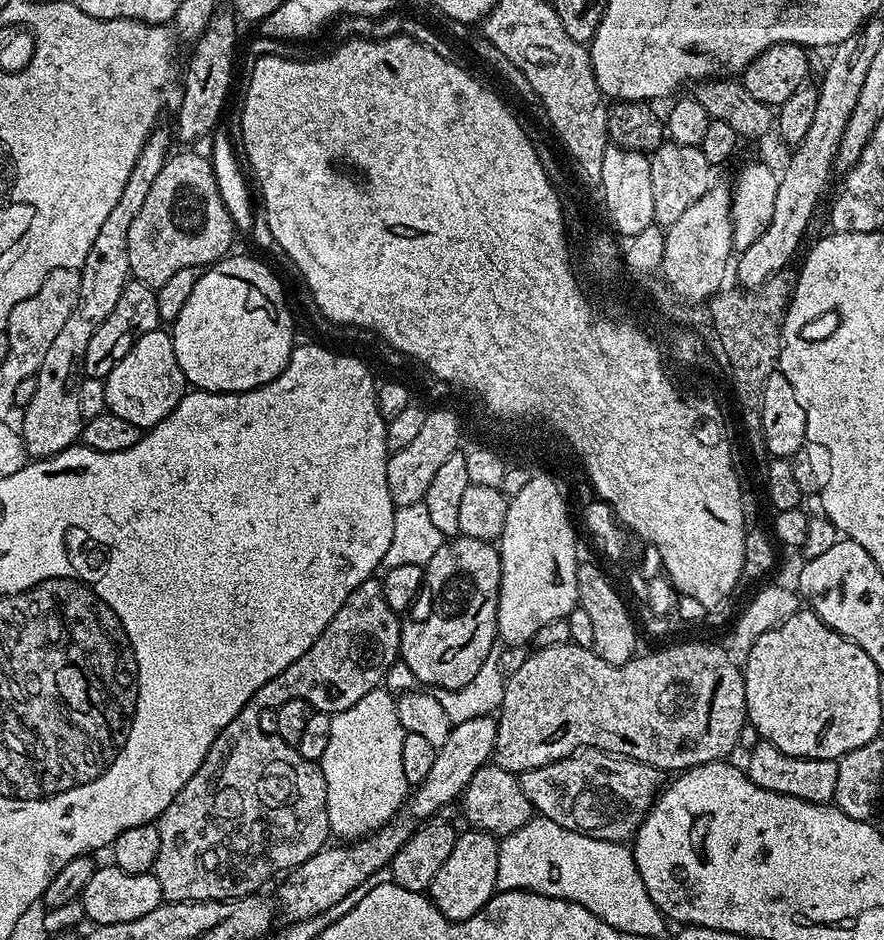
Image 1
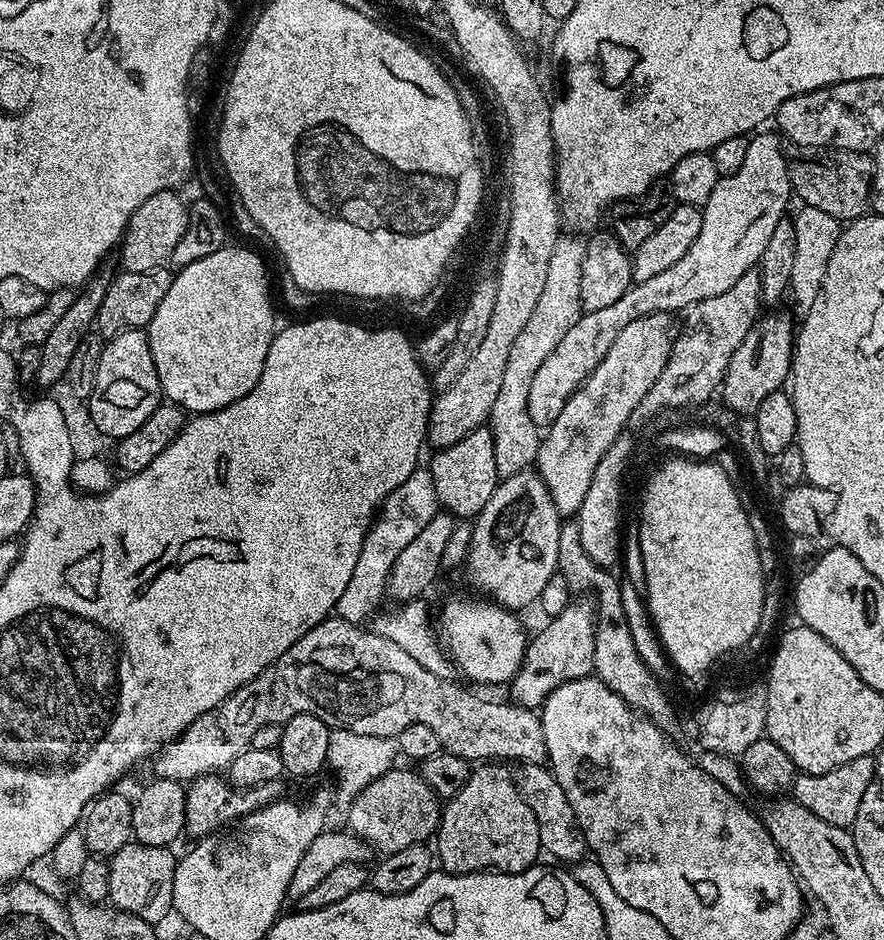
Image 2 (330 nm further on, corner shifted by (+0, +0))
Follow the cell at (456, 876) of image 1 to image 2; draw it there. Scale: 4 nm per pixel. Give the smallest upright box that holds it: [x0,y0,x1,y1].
[434,762,542,876]

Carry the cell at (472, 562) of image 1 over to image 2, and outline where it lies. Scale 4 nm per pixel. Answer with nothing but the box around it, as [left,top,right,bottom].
[466,470,562,610]

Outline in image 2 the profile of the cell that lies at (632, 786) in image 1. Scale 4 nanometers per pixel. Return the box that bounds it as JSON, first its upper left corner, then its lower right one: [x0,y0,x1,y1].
[151,618,548,782]

